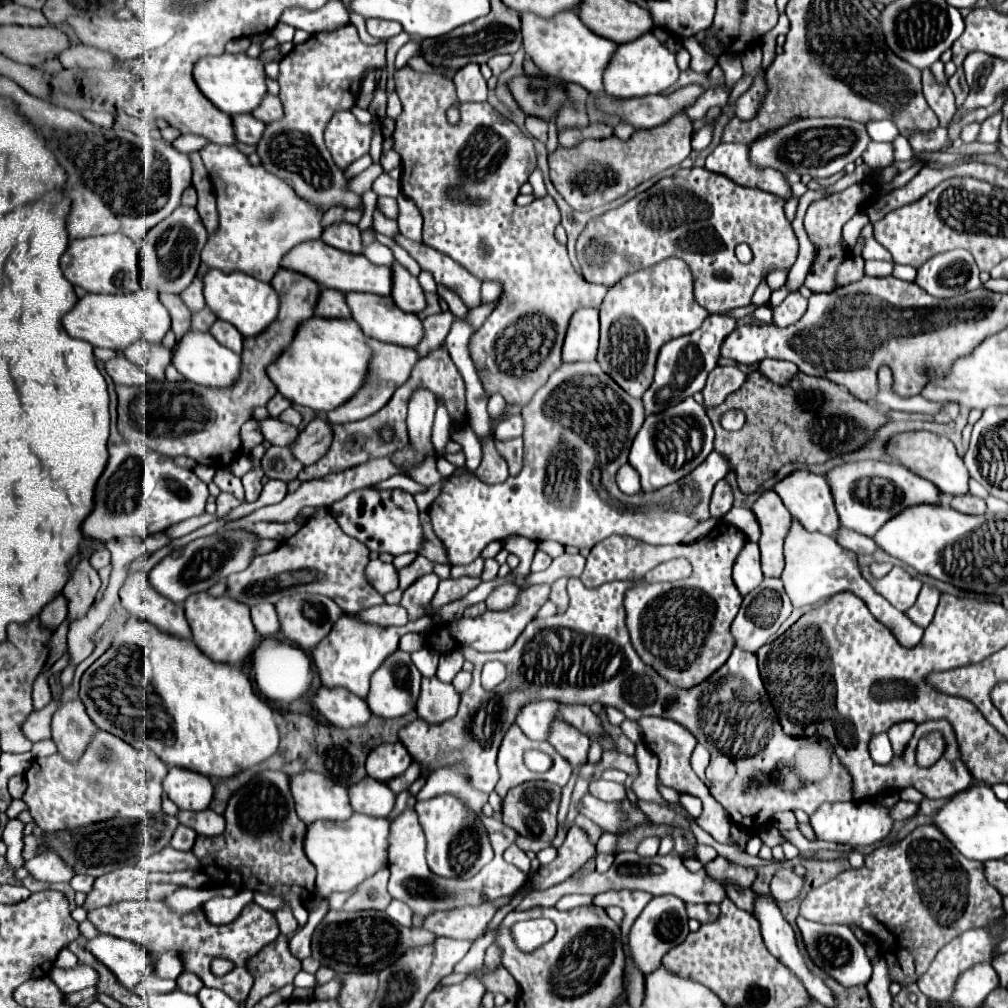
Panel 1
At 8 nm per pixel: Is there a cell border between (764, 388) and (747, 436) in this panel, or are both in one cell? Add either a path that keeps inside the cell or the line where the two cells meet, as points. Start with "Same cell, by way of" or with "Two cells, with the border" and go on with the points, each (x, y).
Same cell, by way of (773, 418)

